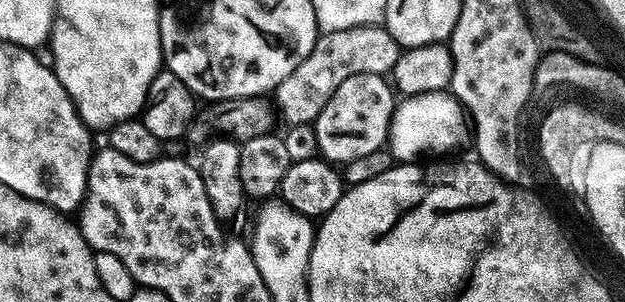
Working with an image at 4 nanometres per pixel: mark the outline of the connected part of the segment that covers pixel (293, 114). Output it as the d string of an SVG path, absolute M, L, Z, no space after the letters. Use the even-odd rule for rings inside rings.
M382 24L349 27L345 31L332 33L320 32L313 51L297 63L297 68L289 79L285 79L273 91L273 105L291 125L310 126L321 115L325 103L349 79L349 75L384 75L390 74L391 68L397 63L401 47L389 35ZM275 97L275 99L274 99Z

